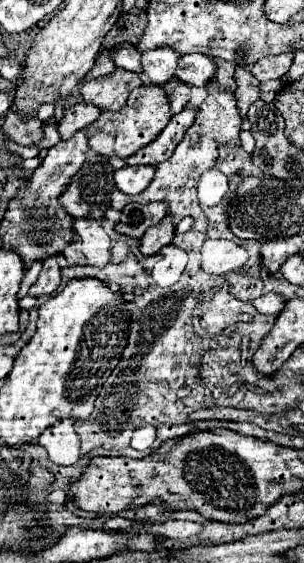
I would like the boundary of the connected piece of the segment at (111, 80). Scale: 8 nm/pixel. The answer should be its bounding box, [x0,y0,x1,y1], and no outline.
[81,69,141,111]

